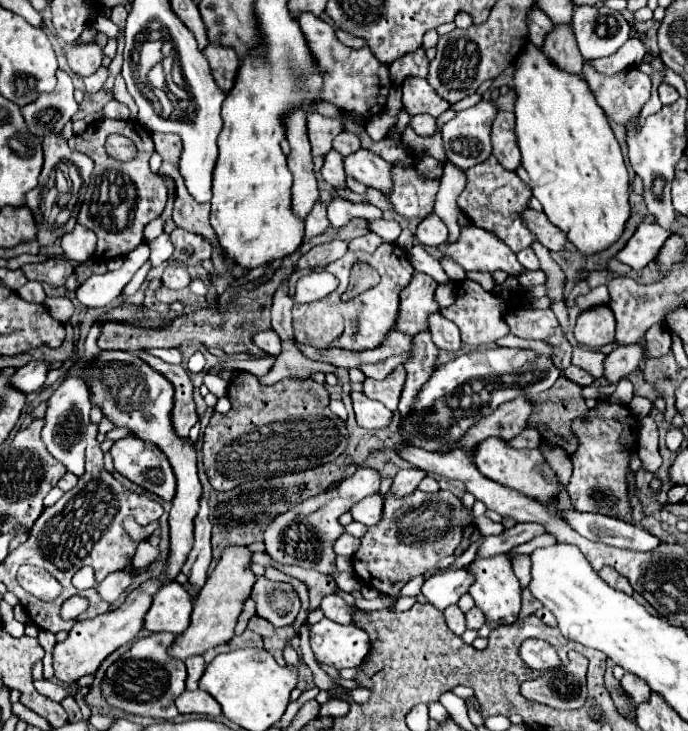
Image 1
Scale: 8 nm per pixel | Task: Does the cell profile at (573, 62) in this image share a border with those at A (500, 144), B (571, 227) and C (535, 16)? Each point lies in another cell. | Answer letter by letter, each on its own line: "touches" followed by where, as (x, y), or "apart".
A: apart
B: touches (557, 63)
C: touches (546, 34)

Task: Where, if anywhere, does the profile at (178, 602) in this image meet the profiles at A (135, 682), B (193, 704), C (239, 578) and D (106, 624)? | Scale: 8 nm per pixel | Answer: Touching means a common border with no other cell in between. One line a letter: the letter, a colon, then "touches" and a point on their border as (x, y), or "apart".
A: touches (164, 631)
B: apart
C: touches (189, 618)
D: touches (150, 606)

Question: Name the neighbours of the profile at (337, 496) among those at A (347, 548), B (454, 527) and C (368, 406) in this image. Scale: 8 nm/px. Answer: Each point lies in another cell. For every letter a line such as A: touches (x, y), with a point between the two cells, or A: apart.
A: touches (335, 541)
B: touches (358, 577)
C: apart

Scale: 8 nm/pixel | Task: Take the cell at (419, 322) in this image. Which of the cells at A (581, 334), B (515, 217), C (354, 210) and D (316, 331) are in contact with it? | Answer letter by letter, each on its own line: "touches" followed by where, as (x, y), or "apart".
A: apart
B: apart
C: apart
D: touches (398, 299)

